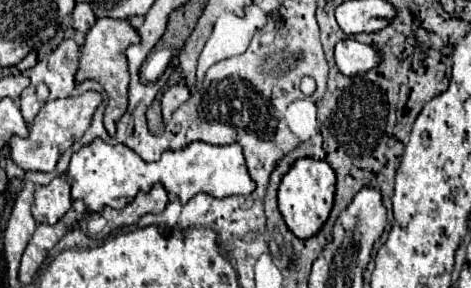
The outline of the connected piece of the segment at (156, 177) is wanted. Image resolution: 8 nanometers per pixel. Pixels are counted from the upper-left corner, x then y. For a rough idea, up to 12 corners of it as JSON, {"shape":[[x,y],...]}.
{"shape":[[94,139],[72,155],[72,199],[122,209],[162,183],[170,199],[256,187],[238,143],[190,143],[146,163]]}

